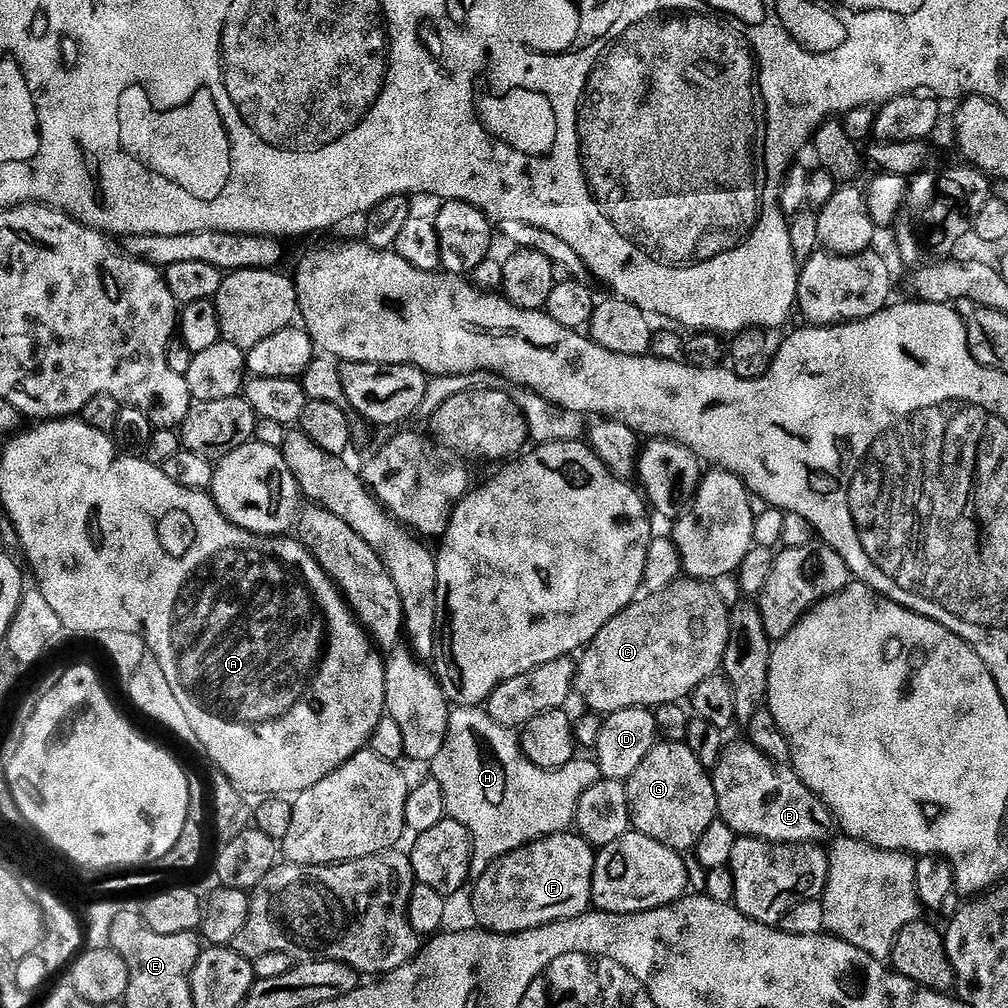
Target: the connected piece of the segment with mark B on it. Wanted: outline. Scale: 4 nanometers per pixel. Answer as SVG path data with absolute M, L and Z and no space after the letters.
M751 742L743 743L729 743L724 749L723 756L714 765L712 781L720 807L719 819L730 825L741 837L766 840L773 844L815 844L820 846L825 843L823 840L831 841L833 839L832 824L834 828L832 812L800 781L800 775L796 773L795 767L770 759Z

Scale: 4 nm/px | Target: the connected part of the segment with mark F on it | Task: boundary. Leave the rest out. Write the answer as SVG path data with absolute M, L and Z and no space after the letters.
M572 830L556 832L534 840L504 857L491 870L483 873L476 884L476 901L472 908L481 929L501 934L525 932L563 920L573 920L592 908L592 879L596 865L596 852L583 836Z

